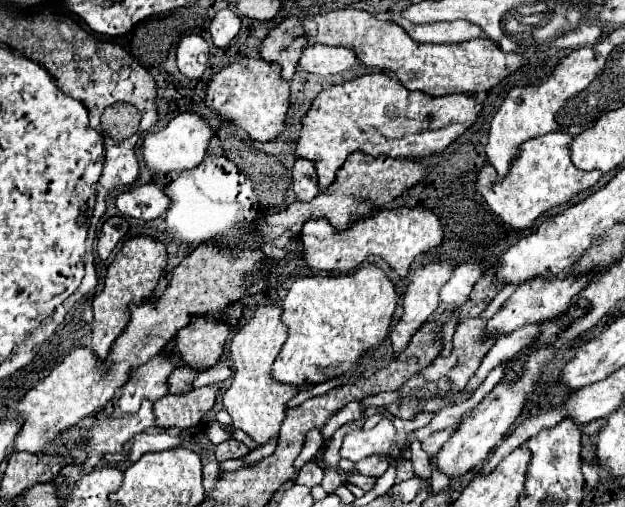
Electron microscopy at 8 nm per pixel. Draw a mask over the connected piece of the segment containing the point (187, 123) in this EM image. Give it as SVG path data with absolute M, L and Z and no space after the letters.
M183 112L175 116L163 130L147 134L143 140L141 152L151 172L181 172L185 168L193 168L201 164L211 138L213 138L213 130L209 128L209 124L201 114Z

